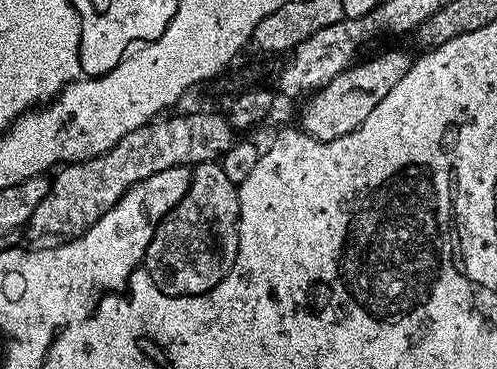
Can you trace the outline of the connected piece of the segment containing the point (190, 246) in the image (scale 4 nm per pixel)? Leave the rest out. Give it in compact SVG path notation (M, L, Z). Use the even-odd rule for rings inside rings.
M205 162L193 167L190 175L190 187L176 208L168 212L168 216L162 219L152 236L152 244L148 244L144 259L144 269L148 272L151 283L157 286L163 294L172 297L185 294L203 294L224 276L232 268L232 264L238 255L238 217L240 216L240 204L238 203L238 186L228 176L224 176L224 168L218 162Z

